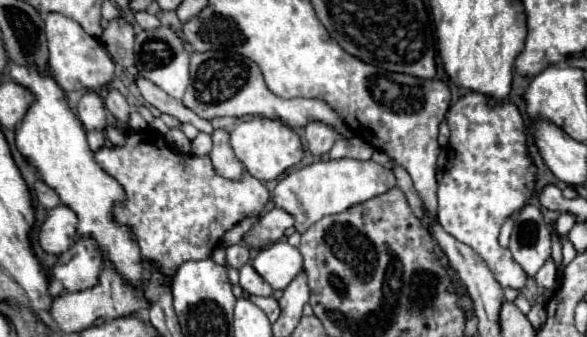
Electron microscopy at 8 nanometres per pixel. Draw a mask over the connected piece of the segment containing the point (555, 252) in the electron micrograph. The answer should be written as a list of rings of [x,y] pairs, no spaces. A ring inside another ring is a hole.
[[[552,232],[552,258],[556,262],[556,268],[558,268],[558,278],[562,276],[560,274],[560,268],[562,268],[562,244],[560,244],[560,238],[556,232]]]

